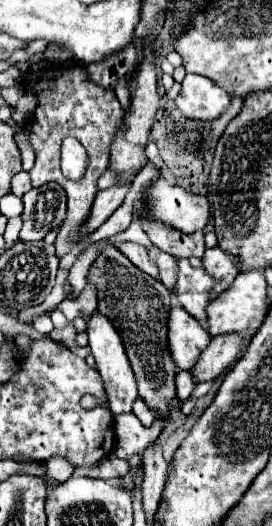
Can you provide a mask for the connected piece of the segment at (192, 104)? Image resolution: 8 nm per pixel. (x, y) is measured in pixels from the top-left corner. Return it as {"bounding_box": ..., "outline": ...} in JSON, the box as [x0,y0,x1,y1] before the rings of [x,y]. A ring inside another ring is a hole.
{"bounding_box":[174,73,230,123],"outline":[[[188,73],[182,81],[182,91],[174,99],[174,103],[182,117],[200,123],[210,123],[218,119],[230,105],[230,97],[222,95],[228,93],[222,93],[222,89],[214,81]]]}

